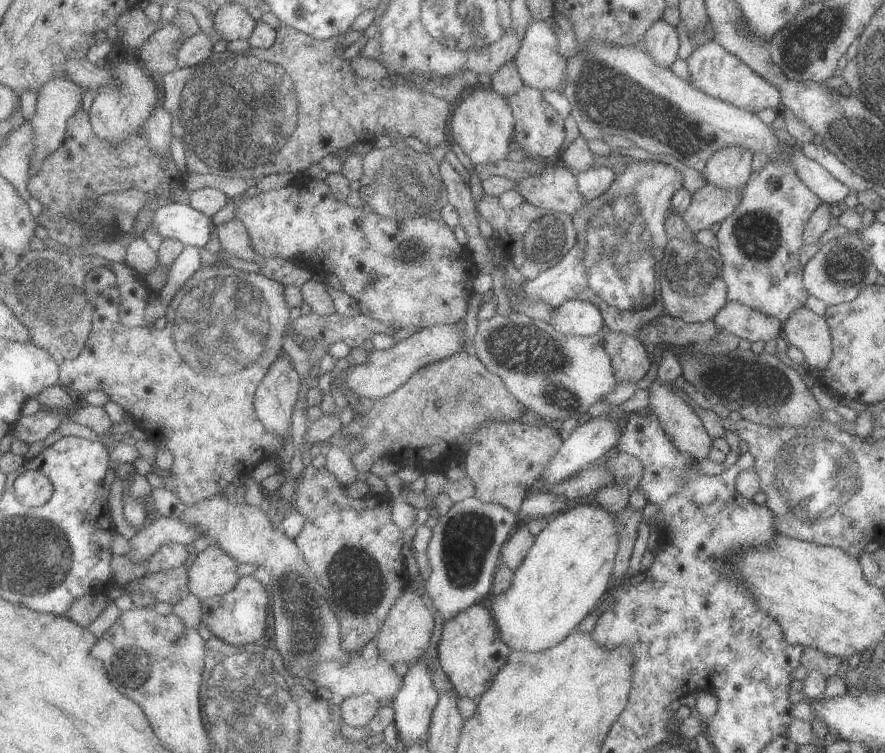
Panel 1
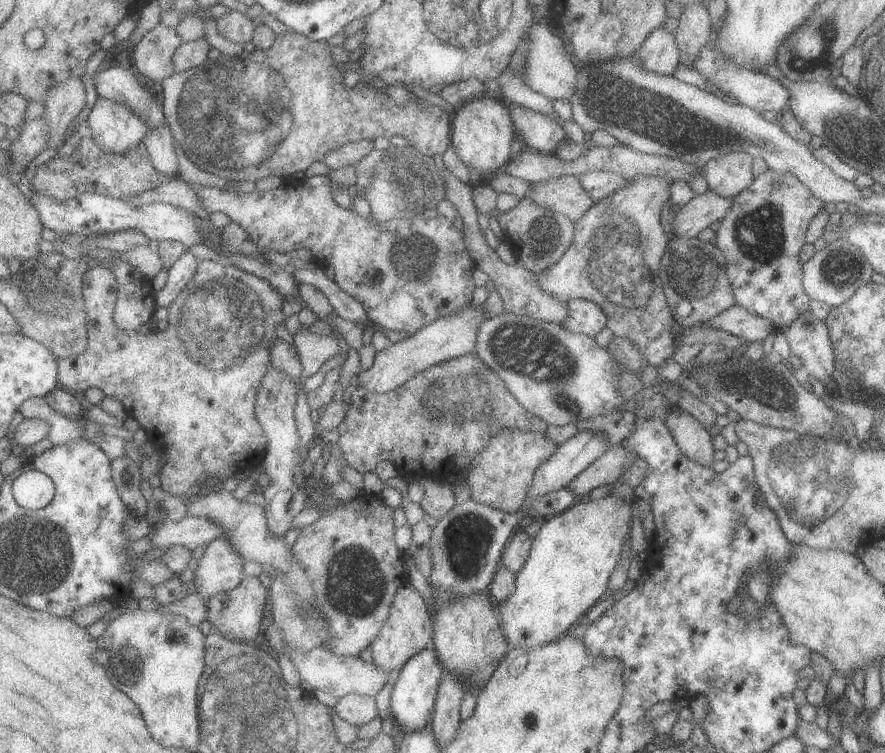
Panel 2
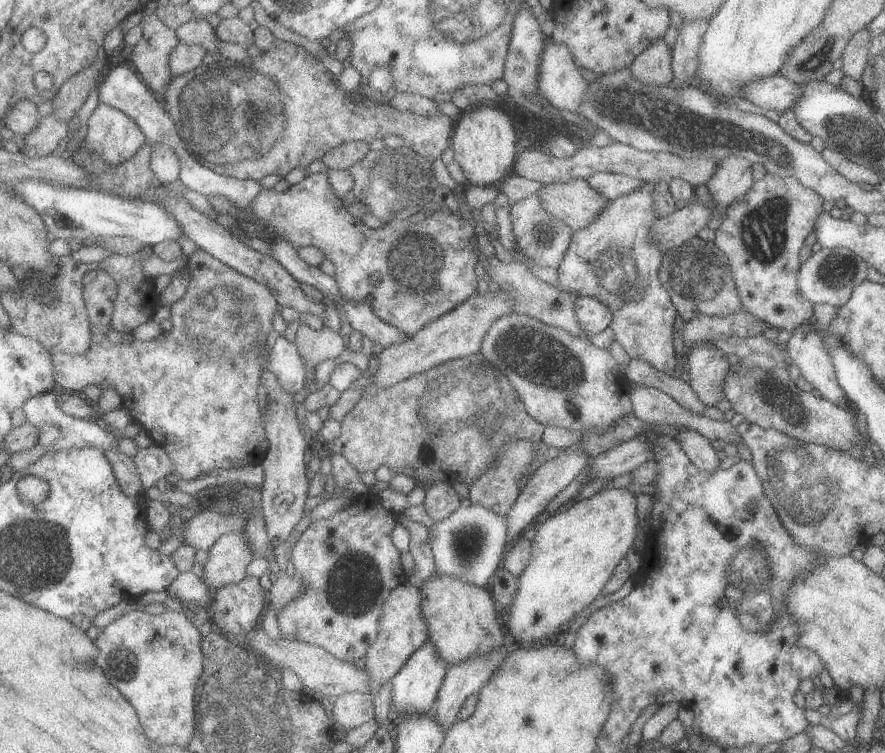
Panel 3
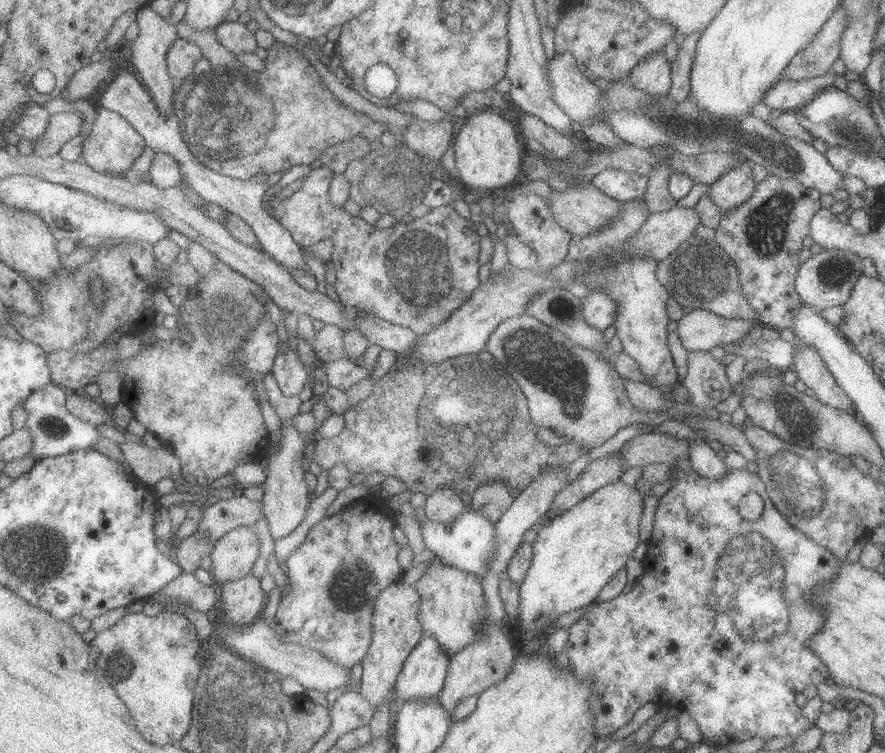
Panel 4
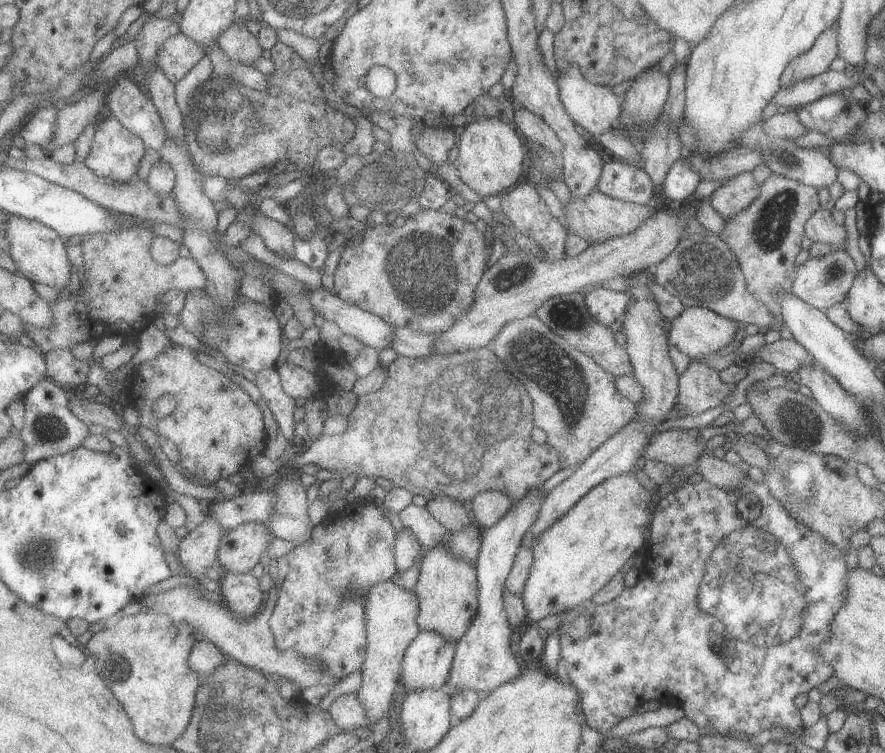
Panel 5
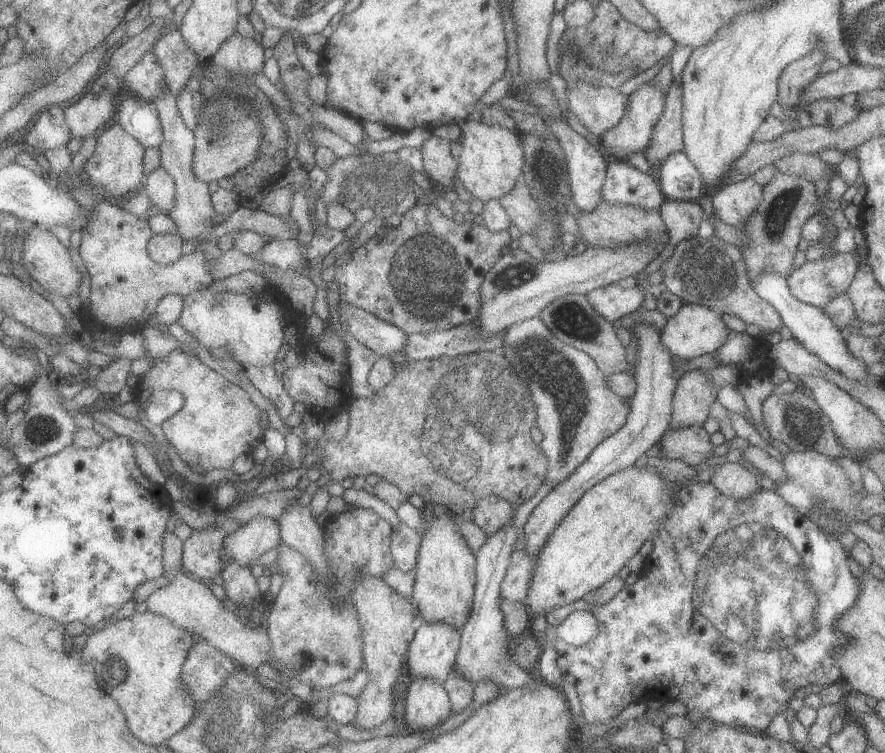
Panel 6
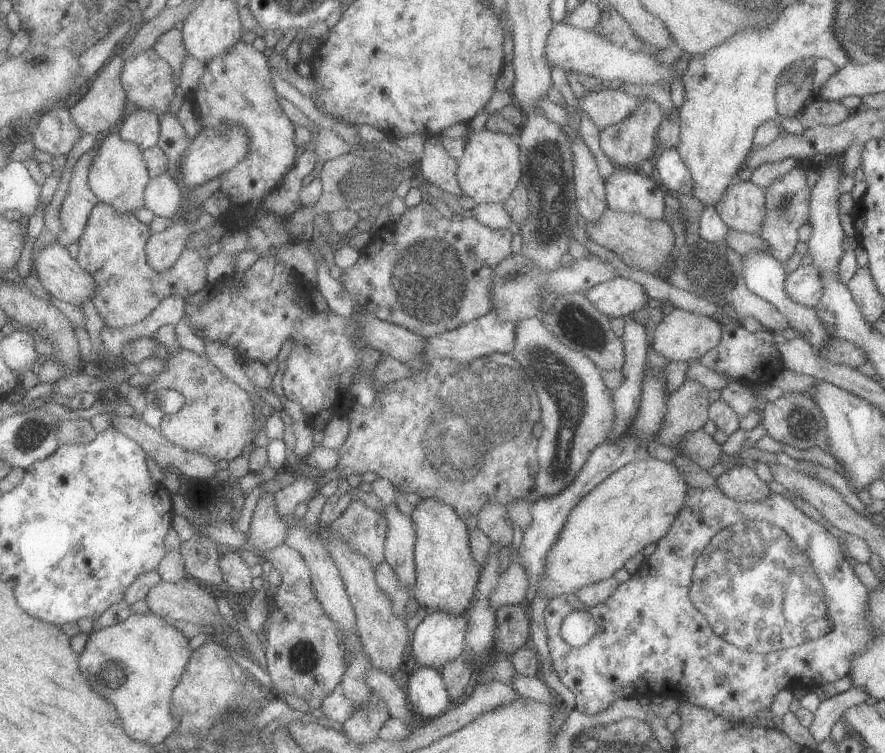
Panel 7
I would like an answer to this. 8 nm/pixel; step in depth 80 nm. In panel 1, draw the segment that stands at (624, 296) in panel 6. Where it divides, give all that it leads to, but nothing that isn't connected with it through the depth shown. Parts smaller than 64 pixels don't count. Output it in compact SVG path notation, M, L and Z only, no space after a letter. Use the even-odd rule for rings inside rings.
M565 301L553 309L551 324L563 336L593 336L601 327L603 320L599 310L586 301Z

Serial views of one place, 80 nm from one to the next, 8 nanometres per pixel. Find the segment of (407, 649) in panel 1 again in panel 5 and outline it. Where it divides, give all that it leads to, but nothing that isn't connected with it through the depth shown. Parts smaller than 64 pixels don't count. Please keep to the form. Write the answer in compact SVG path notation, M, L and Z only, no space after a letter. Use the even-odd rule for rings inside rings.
M393 581L375 584L371 588L371 592L367 594L366 601L366 620L368 632L367 657L362 669L362 685L357 694L361 704L365 706L365 712L369 716L372 724L388 716L393 696L395 696L395 688L402 679L402 671L404 668L404 660L406 659L407 648L414 641L415 636L418 636L417 624L418 617L418 598L415 597L413 591L409 592L401 588L399 584Z

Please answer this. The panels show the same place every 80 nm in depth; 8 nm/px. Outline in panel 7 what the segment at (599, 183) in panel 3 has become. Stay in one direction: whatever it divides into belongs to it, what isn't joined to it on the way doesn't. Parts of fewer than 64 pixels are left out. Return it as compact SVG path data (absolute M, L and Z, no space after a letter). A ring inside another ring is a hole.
M615 167L613 172L604 180L607 207L625 214L636 214L647 218L647 220L663 219L664 190L654 177L644 175L640 170L629 170L629 168Z

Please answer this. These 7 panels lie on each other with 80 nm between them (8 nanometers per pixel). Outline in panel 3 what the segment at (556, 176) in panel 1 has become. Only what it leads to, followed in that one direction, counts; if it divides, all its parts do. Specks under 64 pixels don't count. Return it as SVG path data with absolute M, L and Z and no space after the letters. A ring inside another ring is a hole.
M586 179L543 185L536 194L541 208L572 232L587 228L587 224L591 224L609 204L609 200L593 190Z

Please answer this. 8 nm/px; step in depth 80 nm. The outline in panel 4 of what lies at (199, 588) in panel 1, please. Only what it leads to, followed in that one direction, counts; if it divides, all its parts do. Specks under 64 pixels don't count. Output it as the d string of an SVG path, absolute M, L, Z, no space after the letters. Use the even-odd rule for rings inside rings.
M241 526L225 534L215 545L211 554L212 571L215 582L225 584L231 580L241 580L252 574L255 562L264 551L255 528Z

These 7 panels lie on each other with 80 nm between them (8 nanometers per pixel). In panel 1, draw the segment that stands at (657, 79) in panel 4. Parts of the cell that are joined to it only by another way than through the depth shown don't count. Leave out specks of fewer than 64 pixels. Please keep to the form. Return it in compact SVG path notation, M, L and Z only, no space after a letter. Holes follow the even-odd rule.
M655 20L644 34L645 54L655 62L655 66L669 68L677 57L679 38L677 30L665 20Z

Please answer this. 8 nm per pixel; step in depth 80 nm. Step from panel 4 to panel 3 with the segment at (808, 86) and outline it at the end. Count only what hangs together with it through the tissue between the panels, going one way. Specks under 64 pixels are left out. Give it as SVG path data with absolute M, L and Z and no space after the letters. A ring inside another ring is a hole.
M775 73L773 76L749 82L747 86L743 86L741 92L746 100L762 108L763 112L772 110L782 113L793 108L797 98L803 94L803 84L795 84Z

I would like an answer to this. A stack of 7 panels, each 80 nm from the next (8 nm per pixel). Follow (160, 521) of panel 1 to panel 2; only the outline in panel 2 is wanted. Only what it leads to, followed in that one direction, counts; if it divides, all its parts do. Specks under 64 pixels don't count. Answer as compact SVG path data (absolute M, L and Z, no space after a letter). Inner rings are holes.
M185 516L175 522L166 517L165 522L150 529L148 538L154 548L171 549L173 546L187 546L191 551L197 547L208 547L217 538L225 537L227 532L221 524L201 517Z

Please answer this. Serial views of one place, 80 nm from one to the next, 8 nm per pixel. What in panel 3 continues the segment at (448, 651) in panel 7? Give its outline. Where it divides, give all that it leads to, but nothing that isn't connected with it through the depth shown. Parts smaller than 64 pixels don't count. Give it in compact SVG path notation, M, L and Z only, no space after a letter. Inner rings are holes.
M428 640L407 660L407 665L399 672L398 676L392 680L392 702L396 707L398 717L403 714L423 714L433 709L434 700L438 696L439 688L442 687L443 680L447 672L446 662L439 657L438 650Z

